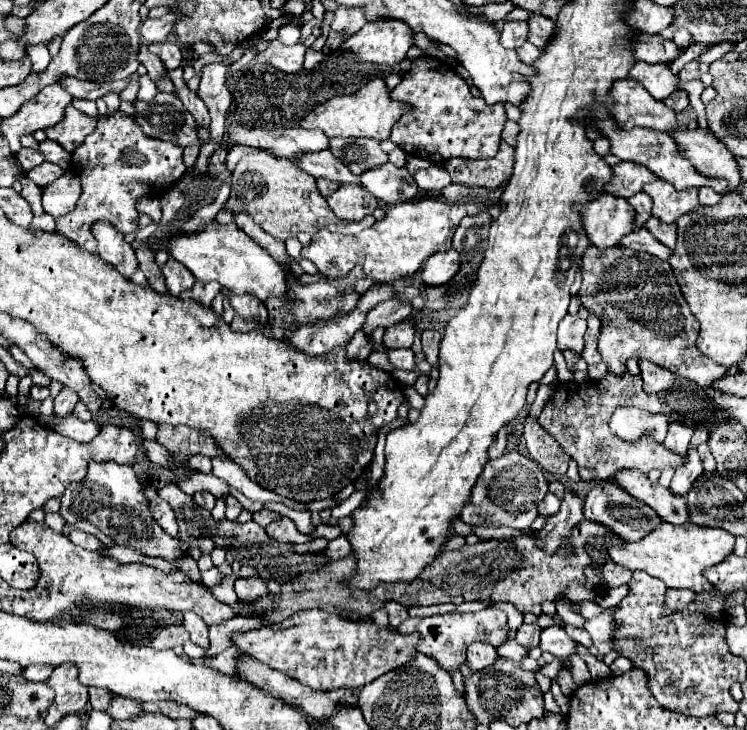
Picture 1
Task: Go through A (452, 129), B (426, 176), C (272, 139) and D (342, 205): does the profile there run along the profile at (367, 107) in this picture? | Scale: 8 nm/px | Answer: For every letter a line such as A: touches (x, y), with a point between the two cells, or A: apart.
A: touches (401, 114)
B: apart
C: touches (315, 128)
D: apart

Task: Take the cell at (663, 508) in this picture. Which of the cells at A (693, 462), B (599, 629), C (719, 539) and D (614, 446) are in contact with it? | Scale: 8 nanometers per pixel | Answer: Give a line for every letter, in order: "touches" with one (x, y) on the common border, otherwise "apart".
A: touches (676, 494)
B: apart
C: touches (675, 524)
D: touches (631, 469)

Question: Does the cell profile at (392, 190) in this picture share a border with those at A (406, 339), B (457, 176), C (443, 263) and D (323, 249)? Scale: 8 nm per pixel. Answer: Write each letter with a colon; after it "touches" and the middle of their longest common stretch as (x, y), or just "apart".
A: apart
B: apart
C: apart
D: touches (402, 203)

